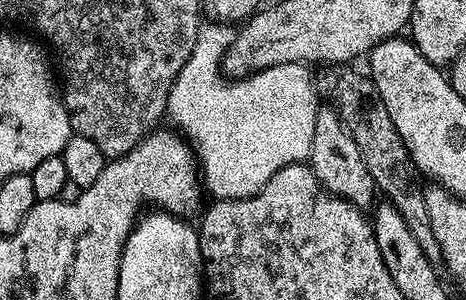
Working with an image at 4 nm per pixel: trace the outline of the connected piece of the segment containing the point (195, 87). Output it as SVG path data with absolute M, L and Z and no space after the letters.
M207 21L202 24L197 33L197 39L193 45L193 53L189 57L189 61L185 61L185 65L181 69L181 73L177 73L177 77L171 86L171 92L167 98L167 114L166 118L171 119L170 126L177 129L178 134L182 135L186 142L190 143L191 150L195 152L196 160L199 164L201 172L201 183L205 188L208 196L215 199L248 199L256 195L265 185L265 181L269 181L269 177L273 177L273 173L277 173L277 169L285 169L285 165L293 165L310 160L311 146L313 145L313 133L315 132L315 122L317 121L317 113L321 106L320 96L317 94L317 83L306 66L303 65L284 65L281 67L270 67L264 71L257 71L254 75L247 76L246 79L230 80L221 77L221 64L223 55L227 52L227 47L235 39L235 31L226 23L217 23Z

